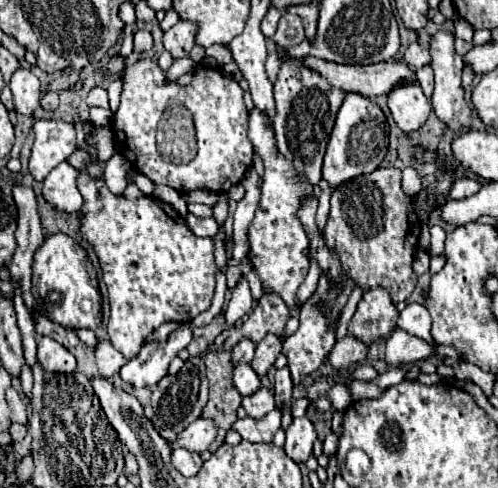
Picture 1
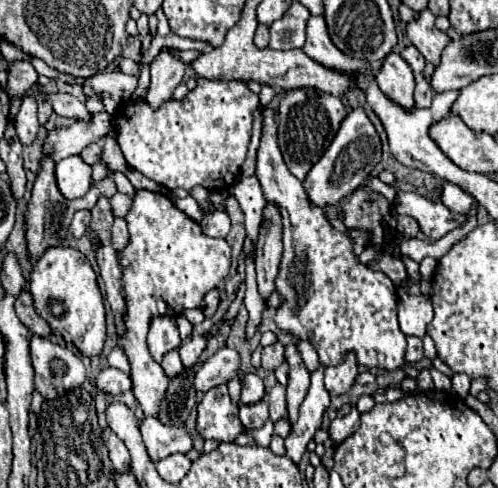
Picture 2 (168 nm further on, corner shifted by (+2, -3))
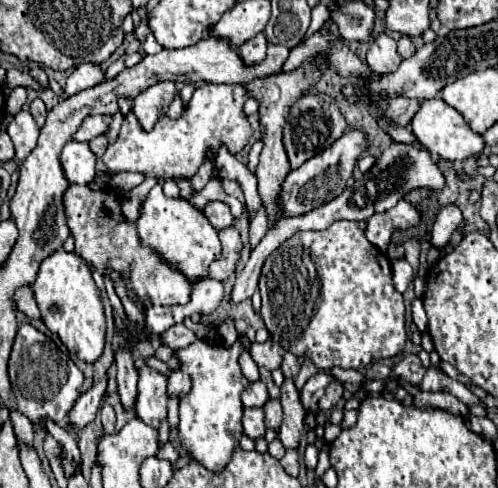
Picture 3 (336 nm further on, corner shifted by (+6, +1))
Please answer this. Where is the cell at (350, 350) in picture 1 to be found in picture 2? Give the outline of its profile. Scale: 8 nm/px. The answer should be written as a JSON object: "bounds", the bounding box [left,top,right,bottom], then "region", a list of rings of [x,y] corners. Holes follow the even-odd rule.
{"bounds":[324,354,358,396],"region":[[[348,354],[340,366],[330,366],[324,372],[326,372],[326,378],[324,378],[326,390],[332,396],[340,396],[340,394],[348,392],[352,388],[352,384],[356,382],[358,364],[356,364],[356,358],[352,354]]]}

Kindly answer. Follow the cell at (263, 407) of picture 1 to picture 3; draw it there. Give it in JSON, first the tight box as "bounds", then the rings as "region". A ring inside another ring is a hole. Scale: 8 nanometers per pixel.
{"bounds":[242,408,266,440],"region":[[[244,408],[242,426],[244,426],[244,434],[250,436],[252,440],[264,436],[264,432],[266,432],[266,426],[264,426],[264,410],[262,408]]]}

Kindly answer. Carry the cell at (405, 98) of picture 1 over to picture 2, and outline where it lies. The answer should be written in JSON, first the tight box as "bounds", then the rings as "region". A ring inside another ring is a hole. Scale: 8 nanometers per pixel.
{"bounds":[376,52,414,108],"region":[[[390,52],[384,58],[376,74],[376,82],[388,98],[396,100],[404,108],[414,108],[412,104],[412,88],[414,88],[412,68],[400,58],[400,54]]]}

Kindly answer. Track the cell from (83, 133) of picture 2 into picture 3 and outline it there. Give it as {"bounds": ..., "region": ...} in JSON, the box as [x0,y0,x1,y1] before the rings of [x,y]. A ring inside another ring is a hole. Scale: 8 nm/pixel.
{"bounds":[74,116,110,142],"region":[[[88,116],[74,134],[74,142],[90,142],[108,130],[110,116]]]}

